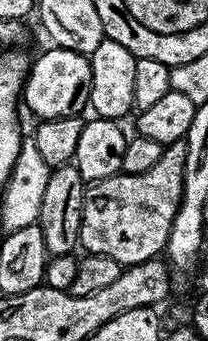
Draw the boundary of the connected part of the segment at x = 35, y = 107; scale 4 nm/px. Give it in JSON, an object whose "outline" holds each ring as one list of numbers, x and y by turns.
{"outline":[[48,48,38,58,32,59,29,74,25,77,25,88,23,91,23,106,34,114,34,119,44,120,46,118,76,118,89,104,89,93,91,92,91,64,86,55,60,48]]}

